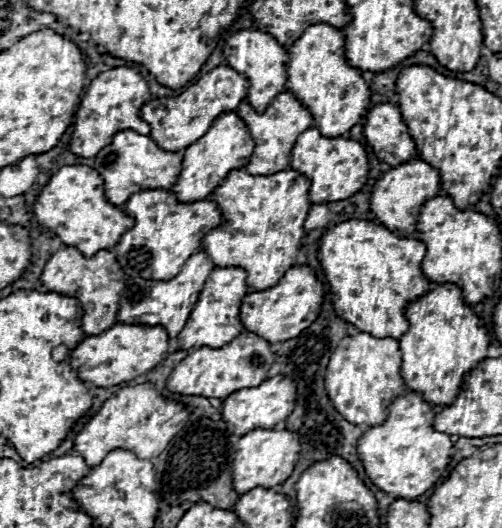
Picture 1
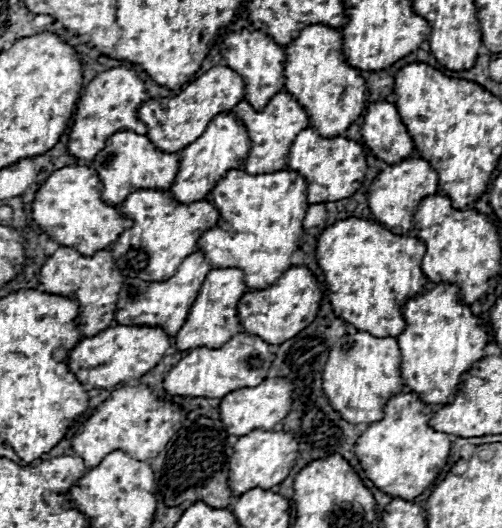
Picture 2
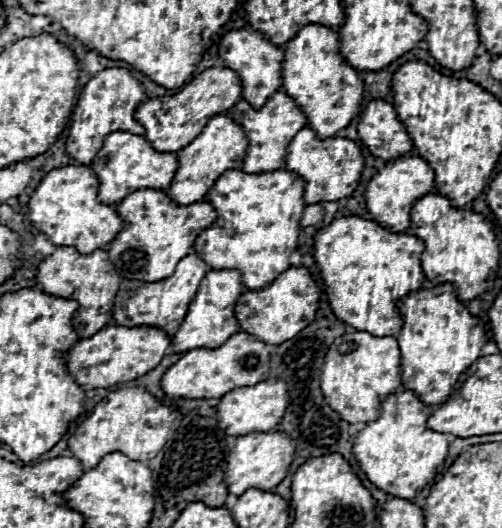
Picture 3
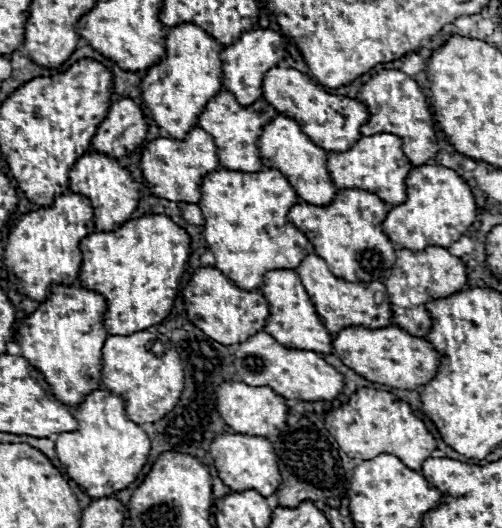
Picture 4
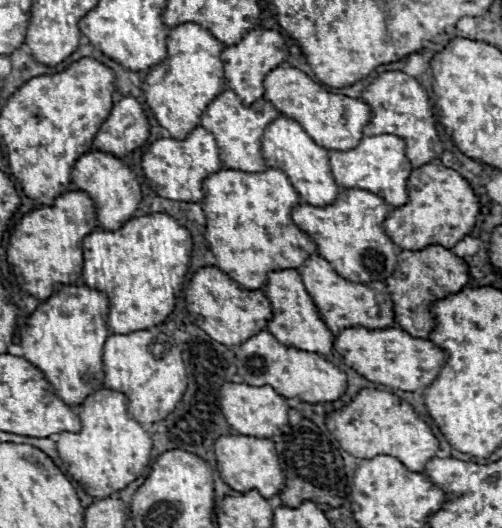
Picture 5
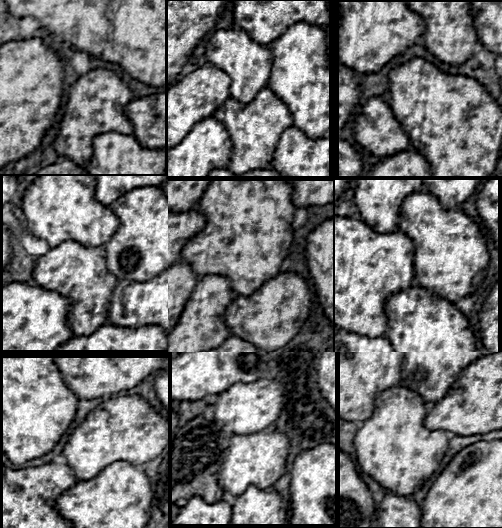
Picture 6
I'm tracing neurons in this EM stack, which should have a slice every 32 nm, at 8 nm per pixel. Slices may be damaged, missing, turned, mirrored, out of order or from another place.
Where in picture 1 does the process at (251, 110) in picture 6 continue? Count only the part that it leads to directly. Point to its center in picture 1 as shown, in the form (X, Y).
(276, 131)

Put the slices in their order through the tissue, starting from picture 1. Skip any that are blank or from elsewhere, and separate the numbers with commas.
1, 2, 3, 4, 5, 6

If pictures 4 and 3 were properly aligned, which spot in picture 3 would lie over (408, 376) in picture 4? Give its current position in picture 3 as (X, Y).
(93, 376)

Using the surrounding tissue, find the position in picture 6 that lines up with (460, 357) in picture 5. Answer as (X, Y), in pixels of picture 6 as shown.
(43, 363)

